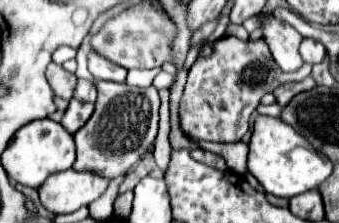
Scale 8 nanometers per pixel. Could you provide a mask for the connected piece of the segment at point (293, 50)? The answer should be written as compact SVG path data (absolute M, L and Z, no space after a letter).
M259 16L249 18L242 24L250 34L261 27L264 30L264 40L270 46L270 52L274 54L274 60L278 66L282 66L284 72L296 72L304 60L300 56L300 44L302 36L286 22L280 22L276 18L270 18L268 22L260 22Z

